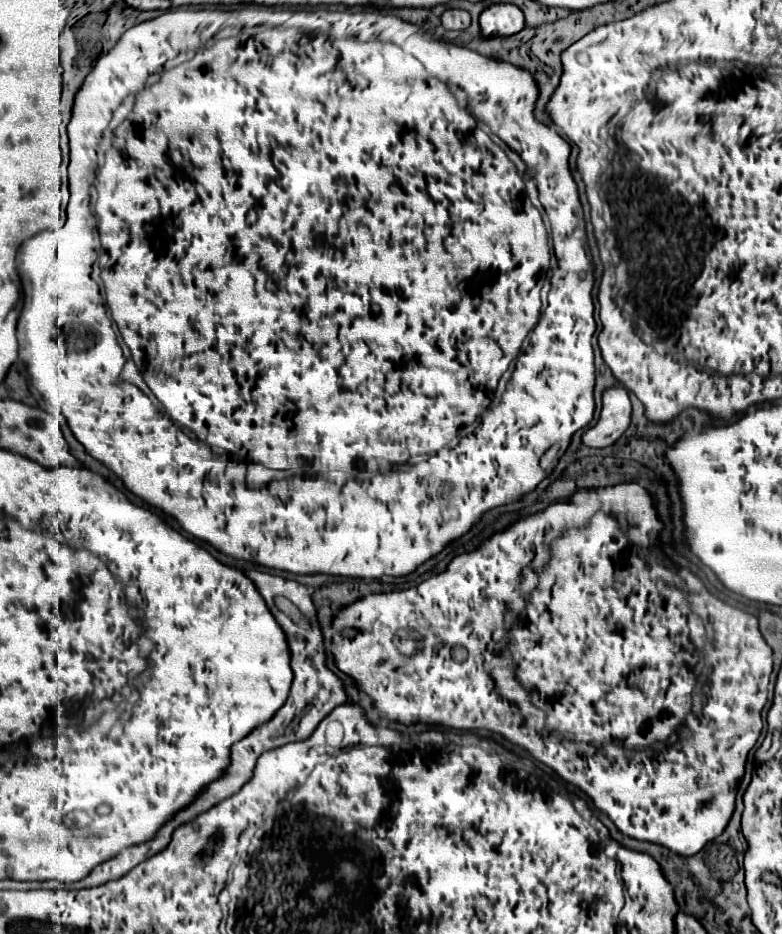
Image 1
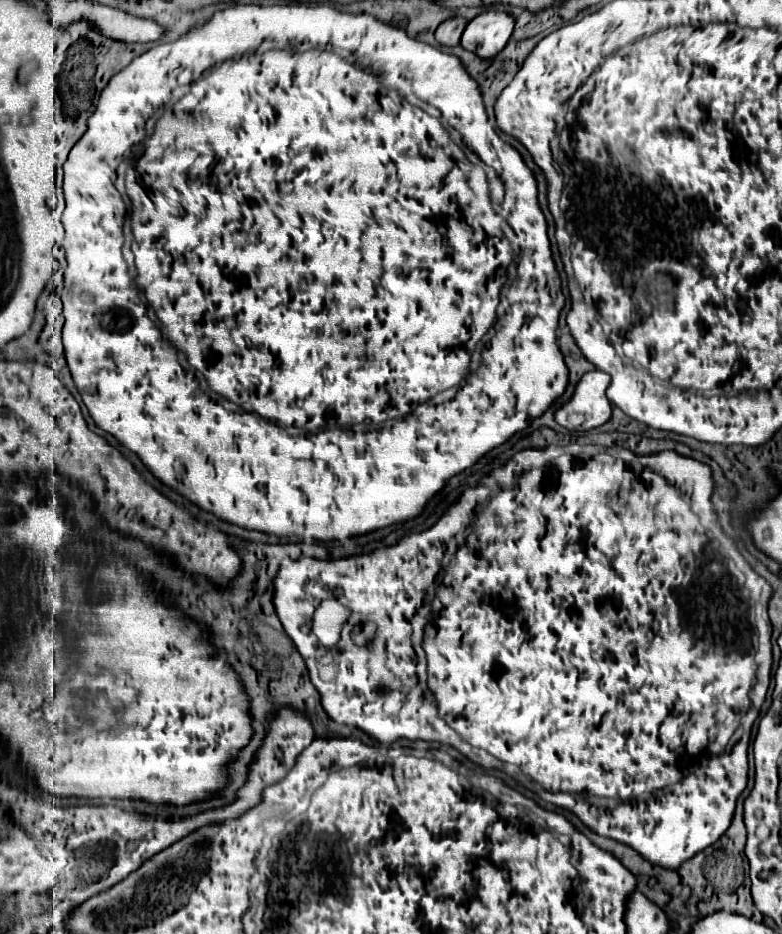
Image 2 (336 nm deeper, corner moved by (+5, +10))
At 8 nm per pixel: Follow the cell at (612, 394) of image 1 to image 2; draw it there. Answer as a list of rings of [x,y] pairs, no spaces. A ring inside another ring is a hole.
[[[589,371],[581,377],[573,397],[555,411],[555,421],[569,431],[589,431],[609,421],[611,403],[605,395],[611,379],[603,371]]]

